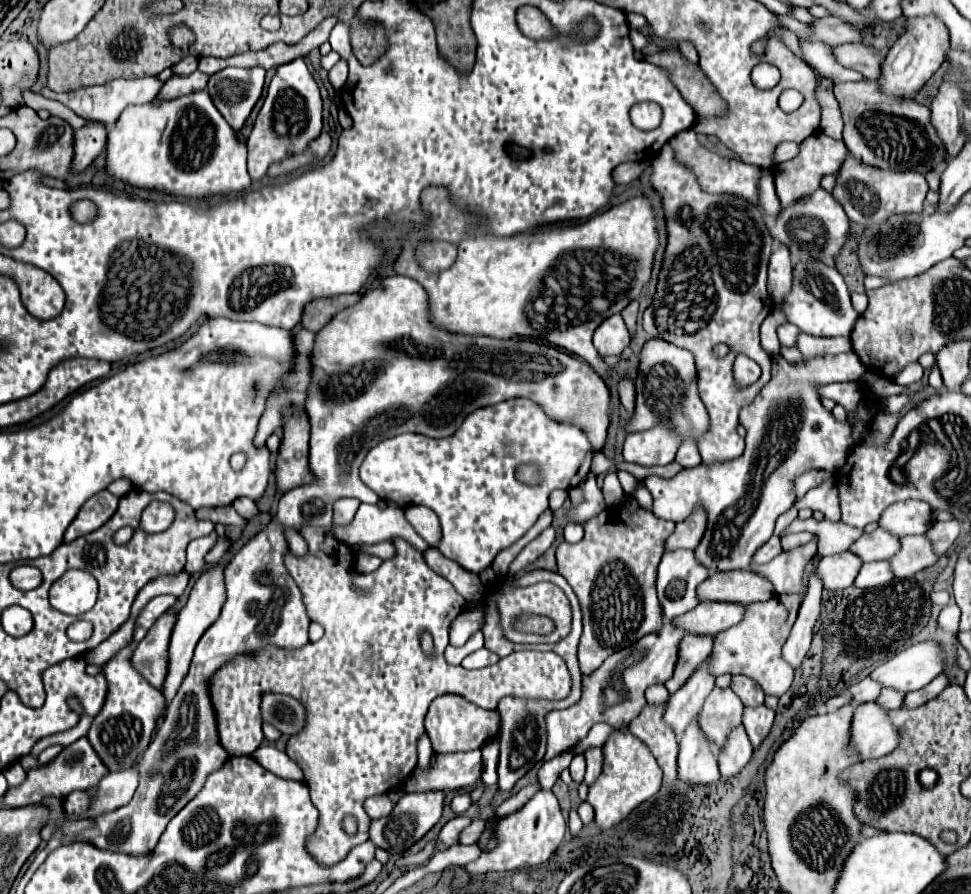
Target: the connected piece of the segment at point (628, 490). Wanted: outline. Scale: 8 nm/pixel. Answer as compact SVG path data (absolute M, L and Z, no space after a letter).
M618 470L618 478L625 495L630 497L630 494L634 492L639 481L635 477L633 477L630 472L627 472L626 470Z

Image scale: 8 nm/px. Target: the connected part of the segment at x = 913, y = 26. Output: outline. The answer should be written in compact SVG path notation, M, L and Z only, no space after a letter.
M936 16L924 18L908 18L906 20L906 34L898 38L898 42L886 54L882 64L882 74L878 78L880 90L886 96L894 98L914 98L914 94L932 78L932 74L942 66L944 54L948 50L948 28Z

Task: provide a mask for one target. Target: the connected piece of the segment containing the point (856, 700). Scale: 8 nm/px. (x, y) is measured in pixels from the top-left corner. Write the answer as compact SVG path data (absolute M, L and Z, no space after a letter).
M864 678L858 684L848 688L848 692L850 692L850 704L858 706L858 704L864 704L864 702L872 702L872 700L876 700L880 690L882 690L882 686L878 682L874 682L870 678Z

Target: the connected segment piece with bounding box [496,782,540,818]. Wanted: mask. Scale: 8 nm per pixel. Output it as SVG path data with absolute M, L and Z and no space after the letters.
M536 782L536 784L528 784L526 788L522 788L518 794L514 794L514 796L510 796L508 800L504 800L500 806L498 806L498 810L496 810L496 814L500 816L500 818L504 818L504 816L510 816L512 812L516 812L530 796L534 796L536 792L540 790L540 784Z

